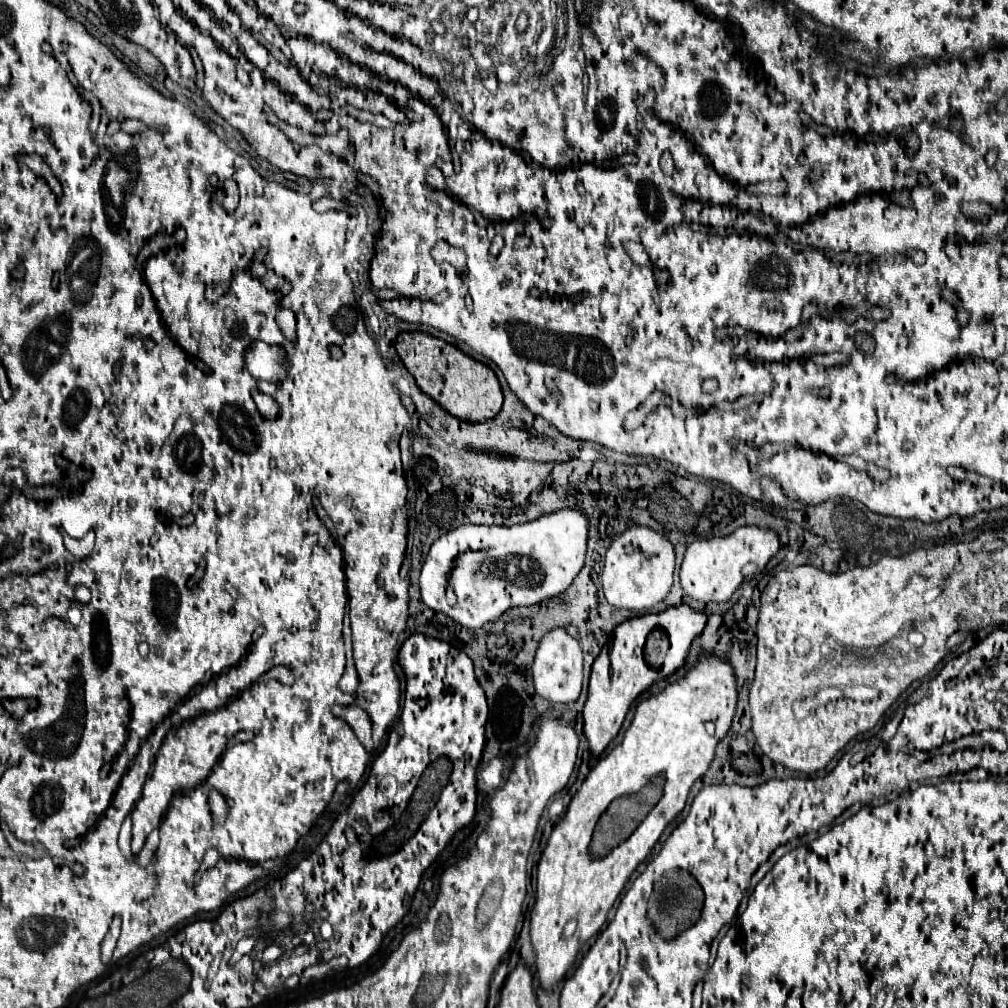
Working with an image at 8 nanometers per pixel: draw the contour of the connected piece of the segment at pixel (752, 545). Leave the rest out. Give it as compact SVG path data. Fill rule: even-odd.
M756 525L752 527L740 527L728 537L714 537L714 539L702 539L694 541L682 561L680 567L680 585L684 593L692 599L696 599L702 605L708 603L728 603L734 595L734 591L748 581L750 577L758 575L770 557L776 555L780 547L780 541L774 531L760 529ZM748 569L754 571L754 575L746 575Z

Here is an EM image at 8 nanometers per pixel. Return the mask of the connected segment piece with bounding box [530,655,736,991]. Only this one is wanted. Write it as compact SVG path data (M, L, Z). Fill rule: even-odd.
M720 655L704 657L680 683L668 685L656 697L638 703L624 741L600 759L584 779L564 817L554 825L538 863L536 905L530 913L530 939L536 951L536 971L544 991L552 991L554 985L566 979L574 969L582 947L592 935L600 933L608 911L632 871L648 857L666 825L684 809L690 787L704 775L714 759L718 741L730 729L734 709L736 679L730 663ZM708 721L714 723L712 733L706 729ZM658 777L664 779L664 787L656 807L638 825L626 845L616 847L604 859L592 861L588 857L588 843L600 815L614 799L634 795Z

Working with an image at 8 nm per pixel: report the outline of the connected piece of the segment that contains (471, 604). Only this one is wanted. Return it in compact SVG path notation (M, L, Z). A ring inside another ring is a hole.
M562 509L558 513L542 515L536 521L512 527L459 526L458 529L452 529L450 533L436 539L430 547L430 553L420 573L422 601L430 609L442 613L438 605L446 607L446 603L442 601L446 601L448 595L448 581L462 581L464 585L458 585L452 591L452 595L460 595L452 599L456 599L456 605L462 607L458 609L456 621L462 623L466 629L476 631L486 623L500 619L512 607L540 603L544 599L564 593L584 565L586 539L588 519L576 509ZM432 571L448 571L452 577L448 575L446 579L440 579L442 587L434 587L436 583L432 579ZM476 613L482 613L482 617Z

